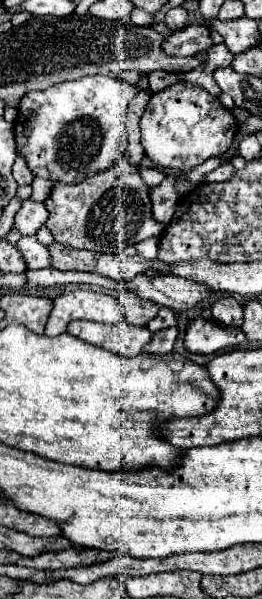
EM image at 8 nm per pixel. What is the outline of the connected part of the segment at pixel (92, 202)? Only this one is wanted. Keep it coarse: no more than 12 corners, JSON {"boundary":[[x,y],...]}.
{"boundary":[[125,158],[45,206],[55,242],[123,252],[163,228]]}

